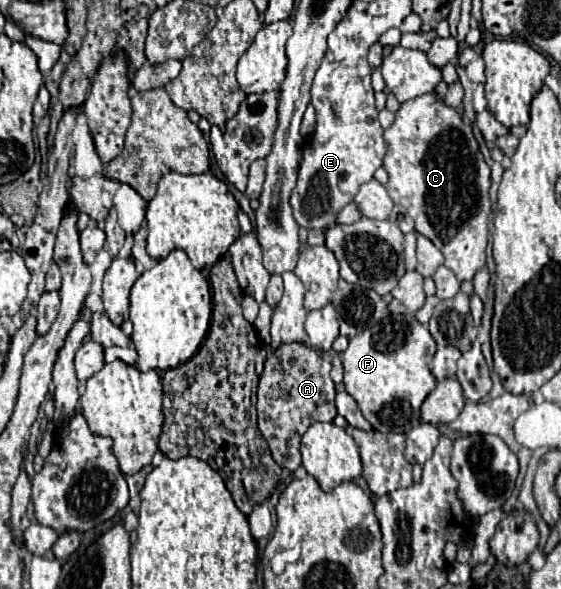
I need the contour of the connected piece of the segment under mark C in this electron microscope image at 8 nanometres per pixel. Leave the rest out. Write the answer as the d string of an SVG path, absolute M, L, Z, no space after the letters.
M429 92L427 96L417 96L415 100L407 100L407 102L401 104L401 108L395 112L395 122L385 130L385 140L389 142L389 148L387 148L387 154L385 154L383 168L385 168L387 174L389 174L389 182L385 184L389 196L393 198L395 204L401 204L401 206L413 216L413 220L415 220L415 230L417 230L419 234L427 236L427 238L443 252L443 256L445 256L445 266L455 272L457 280L459 280L459 282L473 280L473 276L485 266L485 248L487 248L487 240L489 240L487 216L489 216L489 212L491 212L491 204L489 204L489 184L491 184L491 182L489 182L489 174L491 174L491 170L489 170L489 166L485 164L483 154L479 152L479 146L477 146L477 140L473 138L471 128L463 124L463 120L461 120L461 116L459 116L457 110L449 108L449 106L447 106L445 102L441 102L441 100L435 100L435 94Z

